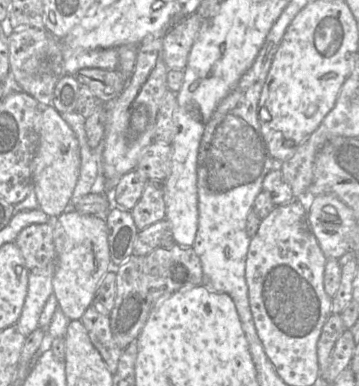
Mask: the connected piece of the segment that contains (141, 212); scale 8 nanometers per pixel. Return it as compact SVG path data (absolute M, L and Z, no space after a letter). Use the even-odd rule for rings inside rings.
M148 180L138 203L130 211L138 231L166 218L164 183Z

